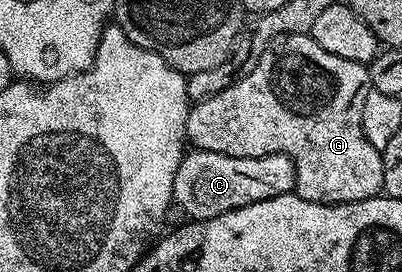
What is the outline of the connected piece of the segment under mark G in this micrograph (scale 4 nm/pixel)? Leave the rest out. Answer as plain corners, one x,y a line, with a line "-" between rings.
311,34
281,35
262,53
258,65
250,69
248,75
240,75
229,87
222,89
222,93
214,93
214,97
193,102
188,109
188,130
186,139
197,151
210,153
226,153
226,157
266,157
267,155
285,155
296,170
295,194
301,195
306,201
315,203
353,203
363,199
377,198
384,190
384,170
382,169
382,153
366,141
366,133
362,133
362,105
366,101
366,93
372,90
372,82
368,76
367,66
358,61
346,61
346,57
334,57
334,53
326,53
318,41
312,39

